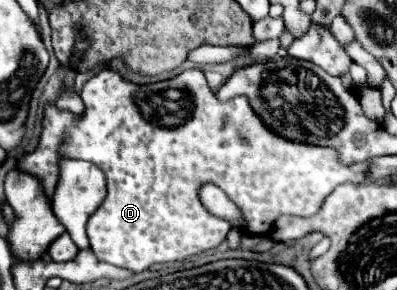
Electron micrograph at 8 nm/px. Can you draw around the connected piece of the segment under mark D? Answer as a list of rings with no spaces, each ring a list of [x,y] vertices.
[[[103,68],[99,74],[95,74],[91,80],[85,82],[83,90],[81,90],[81,98],[83,98],[83,104],[85,104],[85,110],[81,116],[75,116],[73,112],[63,112],[59,110],[55,104],[45,104],[45,116],[43,116],[43,132],[41,132],[41,138],[39,138],[39,144],[37,148],[31,152],[31,154],[25,154],[23,158],[17,160],[17,168],[21,172],[27,172],[31,176],[35,176],[41,184],[43,184],[43,192],[47,194],[47,198],[51,200],[53,198],[53,192],[55,192],[55,184],[59,180],[59,162],[63,158],[75,158],[75,160],[87,160],[87,162],[93,162],[97,164],[103,172],[105,172],[105,178],[107,178],[107,198],[103,200],[103,204],[89,216],[89,222],[87,222],[87,236],[89,236],[89,242],[91,242],[91,250],[95,252],[95,256],[101,260],[101,262],[107,262],[107,264],[113,264],[113,266],[119,266],[119,268],[125,268],[125,270],[131,270],[131,272],[143,272],[147,270],[151,264],[155,262],[171,262],[171,260],[183,260],[183,258],[189,258],[193,254],[201,254],[205,250],[213,250],[217,248],[229,234],[231,230],[231,224],[223,218],[217,218],[213,216],[209,210],[205,210],[205,206],[201,204],[199,200],[199,190],[203,184],[215,184],[219,186],[231,202],[237,204],[237,208],[241,210],[243,214],[243,220],[247,224],[247,234],[251,236],[267,236],[269,230],[273,230],[273,224],[279,216],[283,214],[289,214],[289,216],[313,216],[319,212],[319,208],[323,206],[325,198],[333,192],[335,186],[343,184],[343,182],[351,182],[351,184],[363,184],[369,180],[369,162],[357,162],[357,164],[343,164],[339,160],[339,154],[335,148],[327,148],[327,146],[315,146],[315,144],[305,144],[305,142],[295,142],[295,140],[289,140],[285,136],[279,136],[275,134],[257,114],[255,110],[251,108],[247,96],[235,96],[227,102],[221,102],[217,98],[217,94],[209,88],[205,76],[201,70],[193,68],[193,70],[185,70],[181,72],[179,76],[171,78],[171,80],[163,80],[163,82],[153,82],[153,84],[133,84],[133,82],[127,82],[119,76],[119,72],[115,70],[109,70],[109,68]]]

